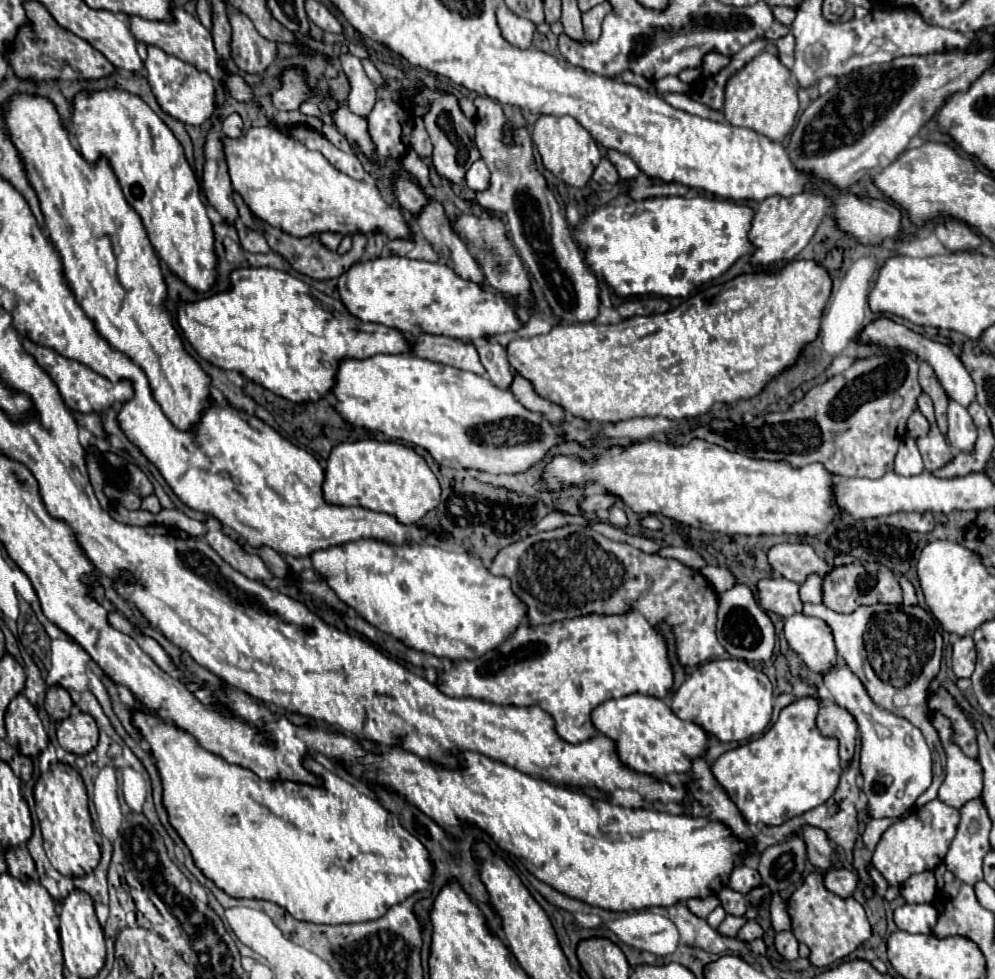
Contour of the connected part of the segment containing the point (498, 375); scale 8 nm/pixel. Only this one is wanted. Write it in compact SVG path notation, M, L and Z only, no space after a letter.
M495 344L495 346L481 346L477 348L479 350L479 358L481 358L481 364L485 366L487 374L489 374L489 380L507 390L511 388L511 382L513 382L513 370L505 358L505 348Z

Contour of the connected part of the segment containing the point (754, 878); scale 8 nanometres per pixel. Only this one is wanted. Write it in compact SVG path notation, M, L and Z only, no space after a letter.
M739 864L733 868L733 872L729 876L729 888L747 896L757 886L761 886L761 876L757 870L749 868L747 864Z

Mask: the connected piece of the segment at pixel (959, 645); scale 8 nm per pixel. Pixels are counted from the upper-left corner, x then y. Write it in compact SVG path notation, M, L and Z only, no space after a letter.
M963 636L953 644L953 672L957 678L971 678L975 668L975 644L971 636Z

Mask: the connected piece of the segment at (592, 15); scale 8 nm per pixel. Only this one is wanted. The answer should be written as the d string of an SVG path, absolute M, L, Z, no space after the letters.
M603 2L601 6L595 6L593 10L583 14L583 28L585 28L585 38L589 42L597 42L601 36L601 22L609 14L609 2Z

